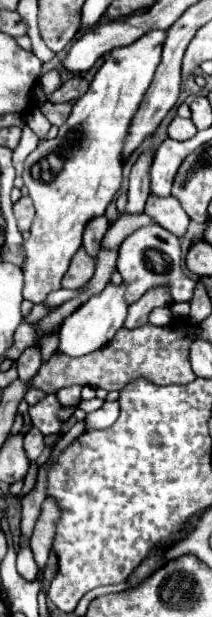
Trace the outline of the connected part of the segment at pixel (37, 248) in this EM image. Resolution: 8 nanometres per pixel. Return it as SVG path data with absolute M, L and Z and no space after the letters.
M149 30L133 44L113 48L103 60L103 64L99 66L99 70L95 72L89 90L73 104L73 110L67 122L59 128L57 138L41 140L39 146L25 160L23 180L37 210L33 226L31 226L31 238L25 240L23 244L25 264L21 266L21 270L25 276L25 288L23 288L25 300L31 300L37 304L37 302L43 302L49 292L61 288L61 278L67 272L73 254L81 246L81 236L83 236L83 228L87 220L91 220L93 216L105 214L105 208L119 192L121 180L123 180L121 148L125 144L125 136L129 136L129 124L133 122L133 116L137 114L137 108L141 106L141 100L145 98L145 92L149 90L149 84L153 82L157 64L161 62L165 36L167 36L167 30Z

